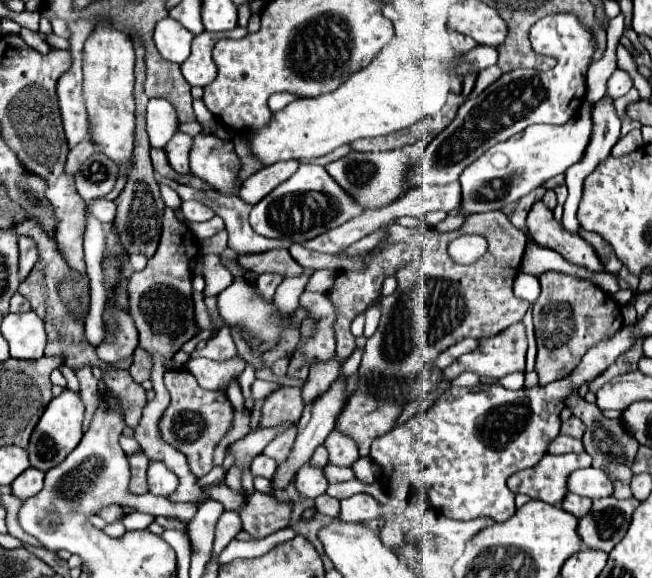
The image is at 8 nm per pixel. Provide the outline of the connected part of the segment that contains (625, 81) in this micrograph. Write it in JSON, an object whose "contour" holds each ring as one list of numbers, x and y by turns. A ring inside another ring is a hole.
{"contour":[[617,69,609,81,607,81,607,95,611,95,611,99,617,99,617,97,623,97,629,89,633,87,631,83,631,75,623,69]]}

